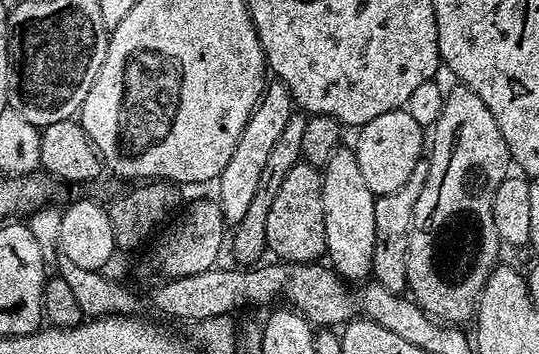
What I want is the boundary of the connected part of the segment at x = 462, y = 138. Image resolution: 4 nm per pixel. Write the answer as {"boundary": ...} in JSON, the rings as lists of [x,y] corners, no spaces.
{"boundary":[[[457,85],[454,88],[453,92],[450,90],[446,94],[443,109],[431,128],[431,150],[427,155],[429,172],[423,193],[419,193],[419,201],[415,201],[405,282],[408,290],[413,290],[412,298],[434,319],[446,325],[465,325],[468,319],[470,322],[474,318],[477,298],[481,296],[487,277],[498,266],[497,254],[503,250],[491,213],[491,201],[495,197],[495,189],[499,189],[501,182],[510,174],[511,160],[507,141],[503,141],[503,133],[499,133],[499,125],[495,125],[491,109],[487,109],[487,105],[483,105],[483,101],[479,101],[477,94],[468,87]]]}

